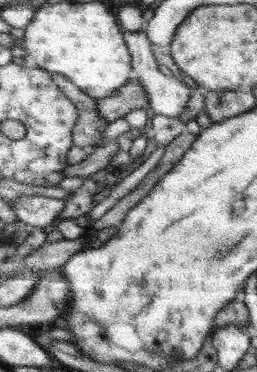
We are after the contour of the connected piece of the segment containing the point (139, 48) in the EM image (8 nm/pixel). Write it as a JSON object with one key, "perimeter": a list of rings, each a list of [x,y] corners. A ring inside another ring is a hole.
{"perimeter":[[[143,24],[143,29],[135,33],[127,33],[126,35],[127,46],[131,49],[131,54],[134,55],[134,72],[131,73],[131,80],[140,81],[148,98],[148,108],[151,108],[156,115],[179,117],[186,108],[192,91],[186,84],[183,84],[183,82],[176,79],[173,75],[164,75],[159,71],[156,58],[153,56],[152,51],[155,46],[147,38],[146,34],[146,24]]]}

